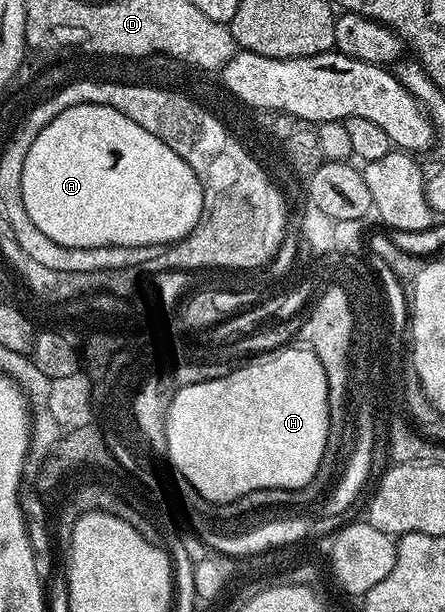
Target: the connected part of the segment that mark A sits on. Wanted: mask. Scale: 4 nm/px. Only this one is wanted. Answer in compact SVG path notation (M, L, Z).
M80 104L60 112L32 140L28 156L24 156L22 191L38 226L68 248L104 248L104 244L163 248L194 233L202 219L202 189L196 174L124 112L100 104Z

